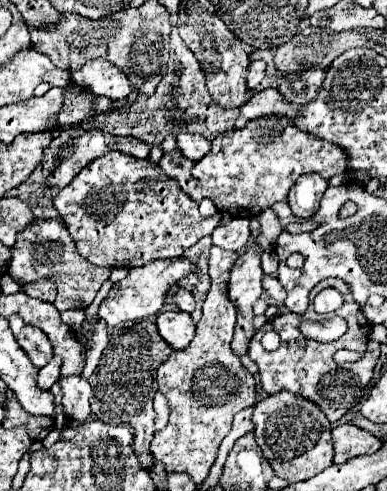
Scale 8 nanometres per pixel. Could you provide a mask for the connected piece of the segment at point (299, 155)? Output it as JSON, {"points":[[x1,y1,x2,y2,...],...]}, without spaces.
{"points":[[263,116,247,122,247,126,241,130,227,130,217,138,213,138,209,154,205,154,199,162,195,162,191,174,201,182,205,198,209,198,219,212,229,214,233,218,253,218,261,210,271,208,275,202,286,201,289,188,295,184,297,176,307,172,319,172,325,180,329,180,331,176,347,170,345,162,347,156,339,146,335,146,333,142,323,142,313,134,299,130,295,122,291,122,291,118]]}

